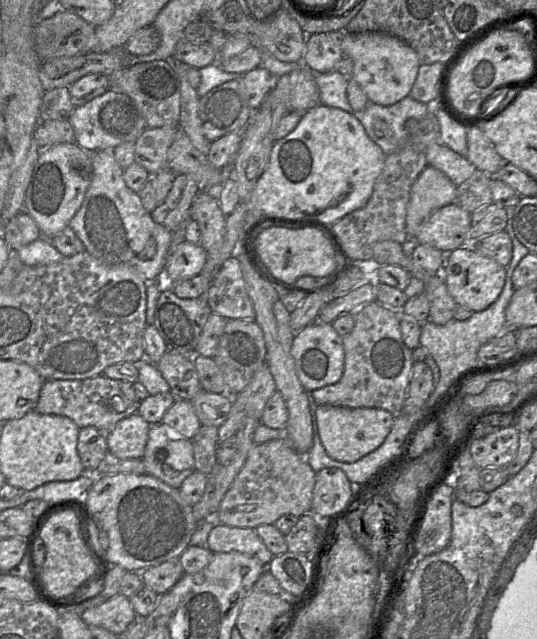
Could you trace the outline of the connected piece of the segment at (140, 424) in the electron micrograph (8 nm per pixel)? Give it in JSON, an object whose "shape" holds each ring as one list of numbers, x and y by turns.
{"shape":[[137,412,106,433,108,451,120,459,142,459,151,425]]}

